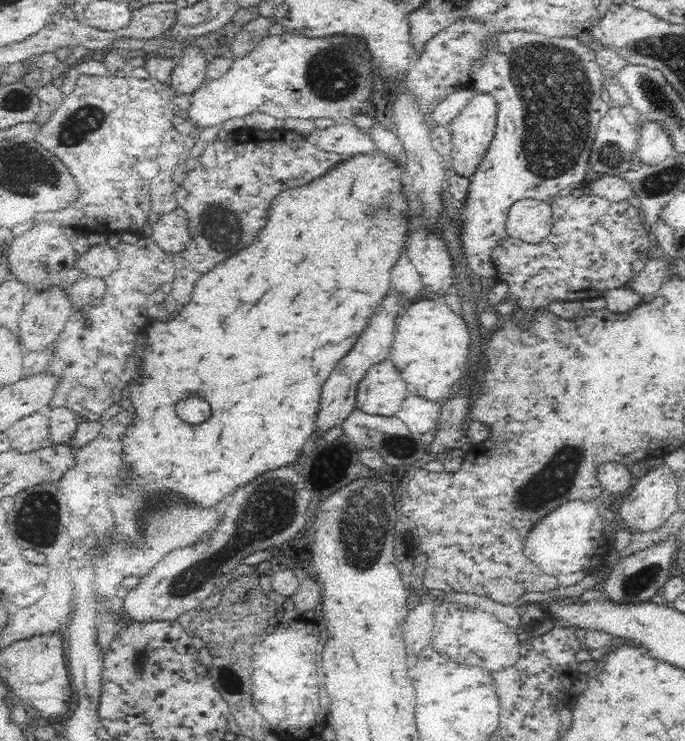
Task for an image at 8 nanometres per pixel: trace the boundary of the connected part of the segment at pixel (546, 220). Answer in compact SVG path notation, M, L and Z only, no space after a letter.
M525 198L512 204L507 216L510 237L532 244L540 243L553 228L553 210L550 200Z

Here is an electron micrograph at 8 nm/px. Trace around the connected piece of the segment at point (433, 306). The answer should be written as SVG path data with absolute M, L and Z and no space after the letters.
M437 296L419 297L398 320L390 360L402 378L416 388L420 398L440 402L450 398L452 386L462 378L462 370L476 362L482 306L458 305L454 300Z

